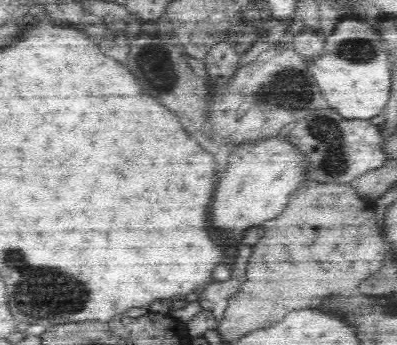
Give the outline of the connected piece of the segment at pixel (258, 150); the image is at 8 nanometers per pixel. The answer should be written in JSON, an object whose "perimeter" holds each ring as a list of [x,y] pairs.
{"perimeter":[[[275,137],[248,146],[241,146],[231,153],[223,179],[219,181],[211,199],[211,225],[225,245],[237,245],[249,227],[261,225],[279,217],[285,211],[289,193],[299,185],[301,169],[297,169],[297,155],[285,140]]]}

